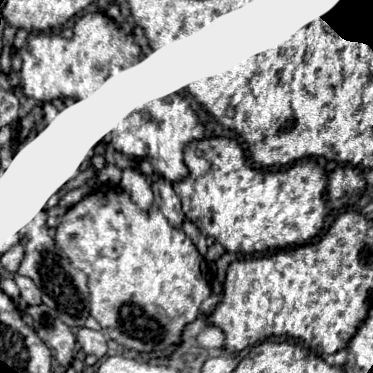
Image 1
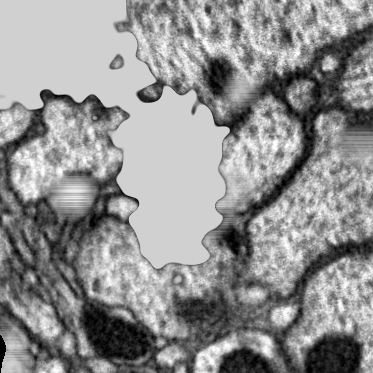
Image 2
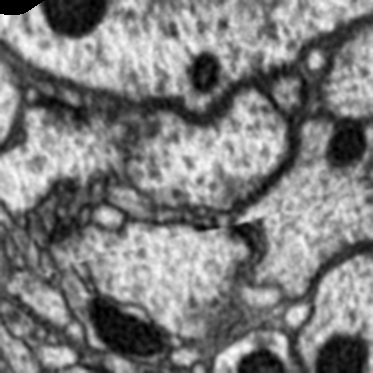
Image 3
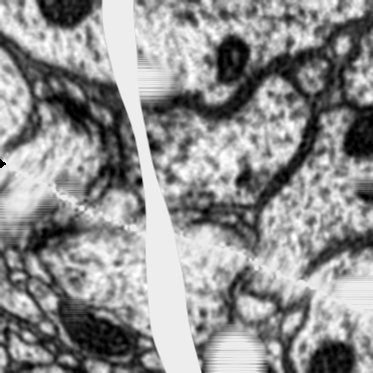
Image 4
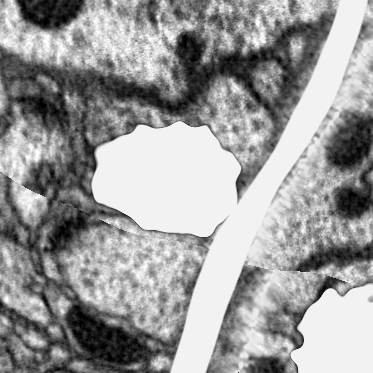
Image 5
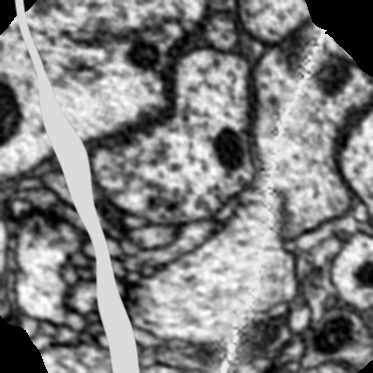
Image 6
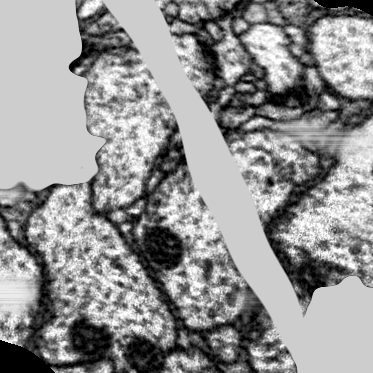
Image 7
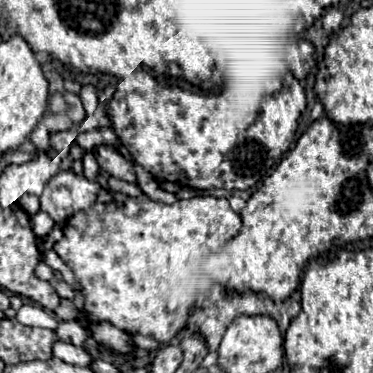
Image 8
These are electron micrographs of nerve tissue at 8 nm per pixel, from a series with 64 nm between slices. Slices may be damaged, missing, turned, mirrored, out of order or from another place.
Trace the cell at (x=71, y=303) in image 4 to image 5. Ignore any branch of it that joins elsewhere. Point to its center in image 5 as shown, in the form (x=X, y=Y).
(x=108, y=341)

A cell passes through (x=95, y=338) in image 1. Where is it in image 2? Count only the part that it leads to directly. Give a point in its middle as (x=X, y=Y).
(x=174, y=353)

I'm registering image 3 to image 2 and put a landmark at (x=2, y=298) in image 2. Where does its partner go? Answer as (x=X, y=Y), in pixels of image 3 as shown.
(x=14, y=290)

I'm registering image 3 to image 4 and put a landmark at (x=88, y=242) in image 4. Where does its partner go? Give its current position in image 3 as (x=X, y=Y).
(x=88, y=235)

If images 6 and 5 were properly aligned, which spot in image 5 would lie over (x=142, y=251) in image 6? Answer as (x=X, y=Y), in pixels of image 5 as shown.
(x=76, y=186)

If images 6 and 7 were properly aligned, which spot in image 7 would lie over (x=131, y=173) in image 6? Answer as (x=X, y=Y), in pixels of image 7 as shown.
(x=274, y=164)

